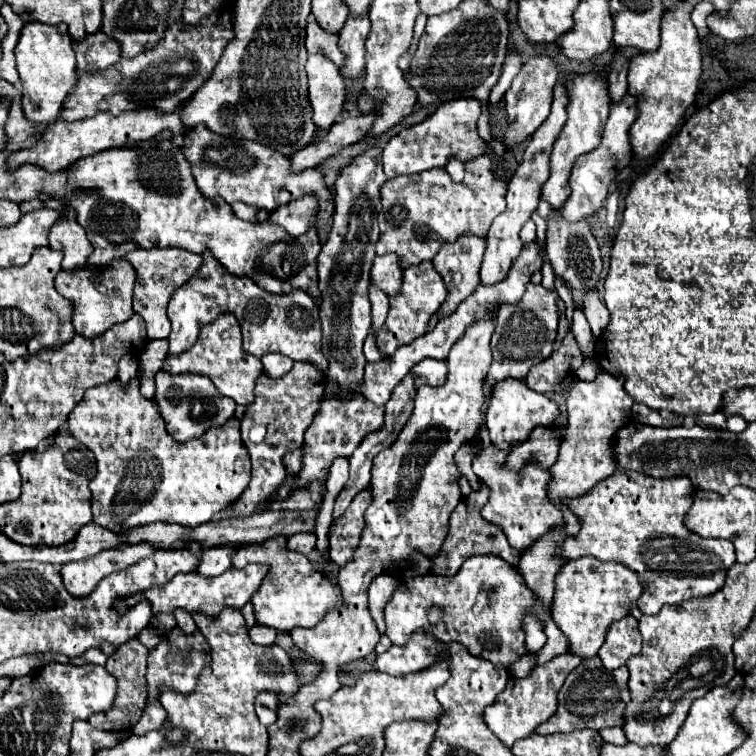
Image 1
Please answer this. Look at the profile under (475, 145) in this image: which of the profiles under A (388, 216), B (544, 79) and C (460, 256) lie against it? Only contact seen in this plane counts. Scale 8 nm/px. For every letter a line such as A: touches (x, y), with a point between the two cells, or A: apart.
A: touches (416, 174)
B: apart
C: apart

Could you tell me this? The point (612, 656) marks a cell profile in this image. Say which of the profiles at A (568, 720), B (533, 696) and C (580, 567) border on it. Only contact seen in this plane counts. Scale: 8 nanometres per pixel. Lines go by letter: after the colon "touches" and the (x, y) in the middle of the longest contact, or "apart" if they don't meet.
A: touches (606, 667)
B: apart
C: touches (606, 631)

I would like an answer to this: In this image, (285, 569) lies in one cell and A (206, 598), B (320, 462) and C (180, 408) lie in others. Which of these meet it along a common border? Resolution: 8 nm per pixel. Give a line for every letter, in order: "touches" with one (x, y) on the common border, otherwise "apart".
A: touches (263, 576)
B: apart
C: apart

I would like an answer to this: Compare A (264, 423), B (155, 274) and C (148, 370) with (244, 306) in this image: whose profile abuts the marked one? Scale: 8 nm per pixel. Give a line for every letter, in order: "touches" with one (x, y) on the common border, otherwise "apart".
A: touches (311, 363)
B: touches (173, 293)
C: touches (167, 347)

